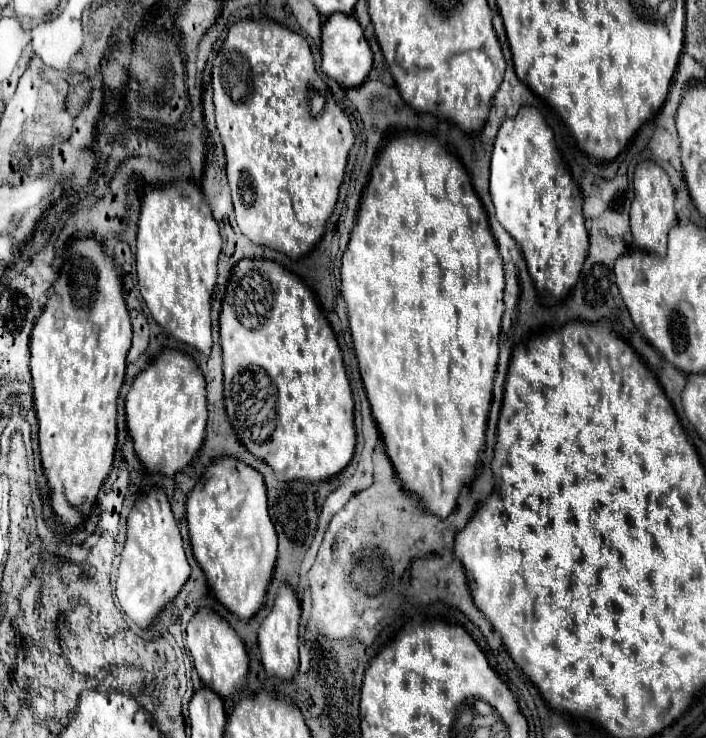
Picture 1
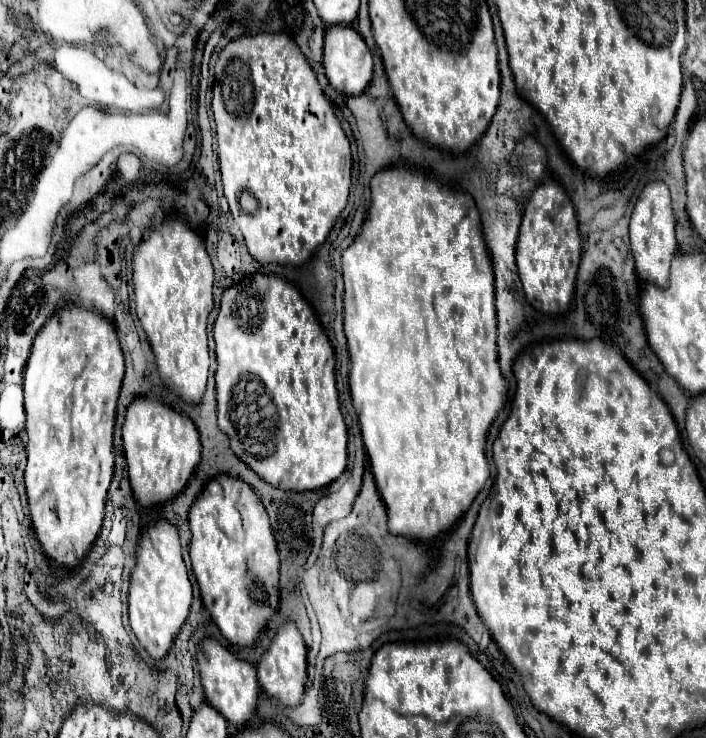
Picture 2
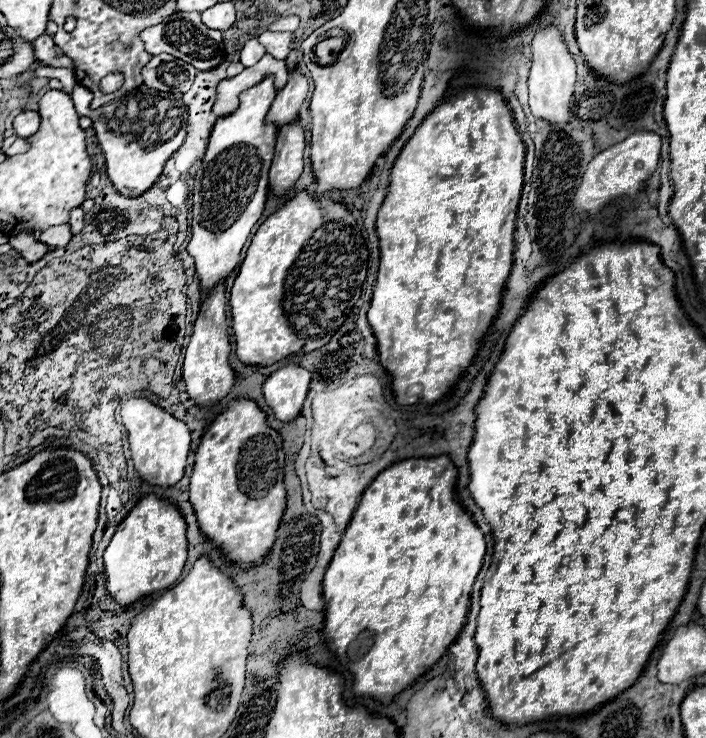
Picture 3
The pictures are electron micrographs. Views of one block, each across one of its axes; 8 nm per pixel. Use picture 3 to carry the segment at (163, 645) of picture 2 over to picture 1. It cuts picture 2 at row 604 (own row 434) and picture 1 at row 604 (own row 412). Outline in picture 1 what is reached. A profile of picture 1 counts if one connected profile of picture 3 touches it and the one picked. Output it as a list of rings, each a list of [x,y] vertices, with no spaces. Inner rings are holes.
[[[152,490],[136,500],[136,504],[128,516],[126,532],[128,532],[128,538],[126,538],[122,560],[118,566],[116,596],[120,600],[122,610],[134,624],[138,624],[140,628],[152,628],[156,616],[182,592],[184,584],[190,578],[190,564],[186,562],[186,554],[182,548],[182,536],[180,536],[176,520],[174,520],[174,514],[170,510],[170,502],[162,490]]]

